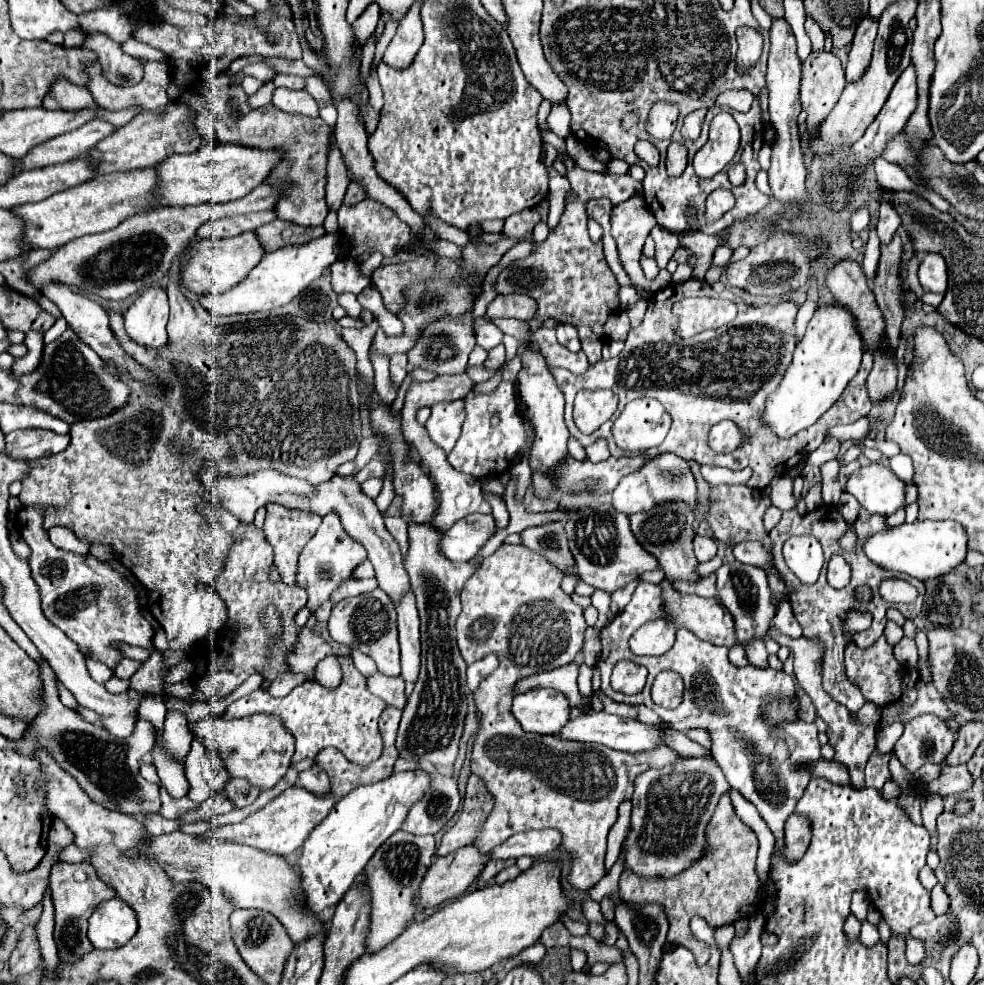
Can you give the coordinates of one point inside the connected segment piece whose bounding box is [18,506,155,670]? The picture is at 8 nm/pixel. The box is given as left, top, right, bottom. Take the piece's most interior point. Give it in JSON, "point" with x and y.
{"point":[93,605]}

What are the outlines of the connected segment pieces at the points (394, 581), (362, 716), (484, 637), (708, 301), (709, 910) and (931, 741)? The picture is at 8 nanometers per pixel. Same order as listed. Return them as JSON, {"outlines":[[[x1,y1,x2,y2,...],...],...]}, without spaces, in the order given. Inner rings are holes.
{"outlines":[[[371,433,364,437,354,459,356,463,354,472,346,478,330,478,322,484,310,484,306,480,298,480,298,478,280,474,276,470,258,470,254,474,246,474,246,476,240,476,240,478,230,478,230,476,222,476,214,470,204,468,204,474,202,474,202,470,198,470,198,480,204,488,204,500,208,504,220,504,228,512,232,512,238,520,244,520,244,522,252,522,254,512,260,506,266,506,270,502,278,502,286,508,308,510,308,512,314,512,318,516,326,516,330,512,336,512,342,520,342,528,350,534,350,538,358,540,358,544,362,544,366,548,368,560,372,562,372,566,376,570,378,586,392,600,398,600,410,588,410,582,408,582,408,576,406,576,406,570,404,570,404,564,402,564,400,548,398,548,396,540,390,536,390,532,386,530,384,518,382,518,380,510,376,508,374,500,366,498,366,494,362,494,362,490,360,490,360,484,354,480,354,476,370,460,377,457,387,443,386,439,380,434]],[[338,656,338,662,342,666,344,678,342,684,336,690,328,690,320,686,318,682,302,682,298,684,286,698,274,698,264,690,254,690,252,694,232,702,224,718,242,718,250,714,266,714,274,712,284,720,284,726,290,730,290,734,296,738,298,746,298,762,304,758,314,758,320,750,326,746,338,748,350,762,354,764,370,764,382,754,382,736,378,730,378,718,386,704,378,700,368,688,366,678,354,668,354,662,350,656]],[[502,544,498,552,484,558,476,572,466,580,462,588,462,614,456,622,458,630,458,648,462,658,472,664,482,660,482,656,494,652,500,660,498,670,494,670,478,690,474,692,476,714,480,718,480,728,476,732,476,740,472,746,472,772,484,780,486,790,494,796,494,808,484,822,480,836,472,842,480,848,480,852,490,852,492,846,502,844,510,836,526,830,540,828,556,828,562,834,560,848,566,850,572,858,572,866,568,872,568,882,582,892,588,892,592,886,600,882,604,876,604,854,606,854,606,836,618,818,618,806,632,798,634,778,648,768,660,768,680,760,676,752,666,748,654,748,654,752,618,752,610,748,602,748,602,744,582,744,582,742,566,742,556,740,554,736,530,734,524,732,518,720,514,720,510,712,514,684,526,676,554,670,558,666,566,666,574,660,574,656,582,650,584,644,584,610,572,602,560,588,562,572,554,568,542,554,530,552,526,546]],[[684,298,674,304,672,312,678,316,678,336,690,338,734,320,736,304,724,298]],[[726,790,710,820,710,828,706,830,706,856,702,856,698,864,686,868,686,872,680,872,672,878,654,876,654,880,642,880,642,876,622,872,620,898,634,904,656,902,664,906,670,922,668,944,686,946,696,956,696,964,702,966,710,958,710,946,698,942,692,936,690,920,692,916,702,916,712,928,718,928,724,924,732,924,740,918,752,916,756,912,756,902,758,908,762,906,760,884,756,876,756,854,758,838,754,836,754,832,750,832,750,826,742,824,742,820,736,816,734,806,730,804,730,792]],[[922,714,906,722,902,738,894,746,904,768,920,768,926,762,942,762,952,750,954,732,934,714]]]}

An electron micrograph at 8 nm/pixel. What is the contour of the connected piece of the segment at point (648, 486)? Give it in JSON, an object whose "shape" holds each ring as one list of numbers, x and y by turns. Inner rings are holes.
{"shape":[[660,454,652,462,648,462,644,468,638,472,632,472,630,476,624,476,616,490,612,492,614,498,614,508,624,514,636,514,636,512,646,512,654,506,654,502,664,502,664,500,684,500,692,510,696,508,696,482,690,472,690,466,686,460,682,460,676,454]]}

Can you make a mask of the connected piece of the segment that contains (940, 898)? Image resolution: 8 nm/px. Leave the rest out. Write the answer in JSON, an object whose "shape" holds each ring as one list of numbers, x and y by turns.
{"shape":[[936,884,934,888,932,888,932,908,934,908,934,914,946,914,948,912,948,908,950,908,950,900,948,900,948,896,946,896,946,892,942,890,942,886,940,884]]}

